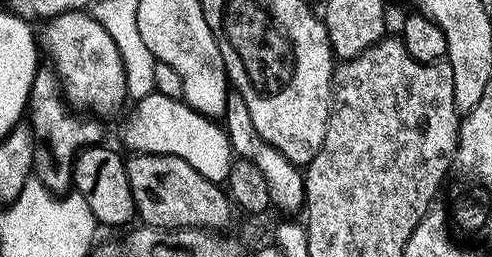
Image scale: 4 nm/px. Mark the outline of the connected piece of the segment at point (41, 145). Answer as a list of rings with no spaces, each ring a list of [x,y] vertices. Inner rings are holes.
[[[51,66],[36,68],[25,116],[35,135],[34,175],[51,191],[57,194],[70,193],[75,179],[75,160],[83,149],[104,143],[104,121],[99,118],[88,118],[72,109],[63,99],[59,76]]]

